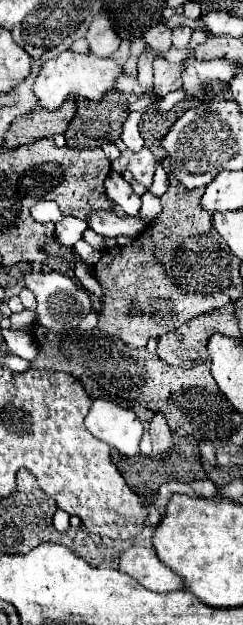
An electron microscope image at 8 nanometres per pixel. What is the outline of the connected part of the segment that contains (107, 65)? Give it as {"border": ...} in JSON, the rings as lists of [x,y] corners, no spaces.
{"border":[[[86,19],[74,33],[64,39],[61,45],[48,50],[40,59],[33,61],[31,72],[22,83],[26,83],[26,85],[30,83],[30,93],[36,95],[38,107],[48,109],[48,105],[52,105],[54,99],[56,99],[56,109],[58,109],[58,105],[62,105],[62,101],[68,101],[68,99],[74,99],[74,101],[106,101],[106,95],[114,87],[116,77],[122,75],[122,69],[112,59],[100,59],[100,57],[94,57],[94,55],[78,55],[78,53],[72,53],[72,51],[65,51],[74,41],[85,36],[90,23],[91,20]]]}

